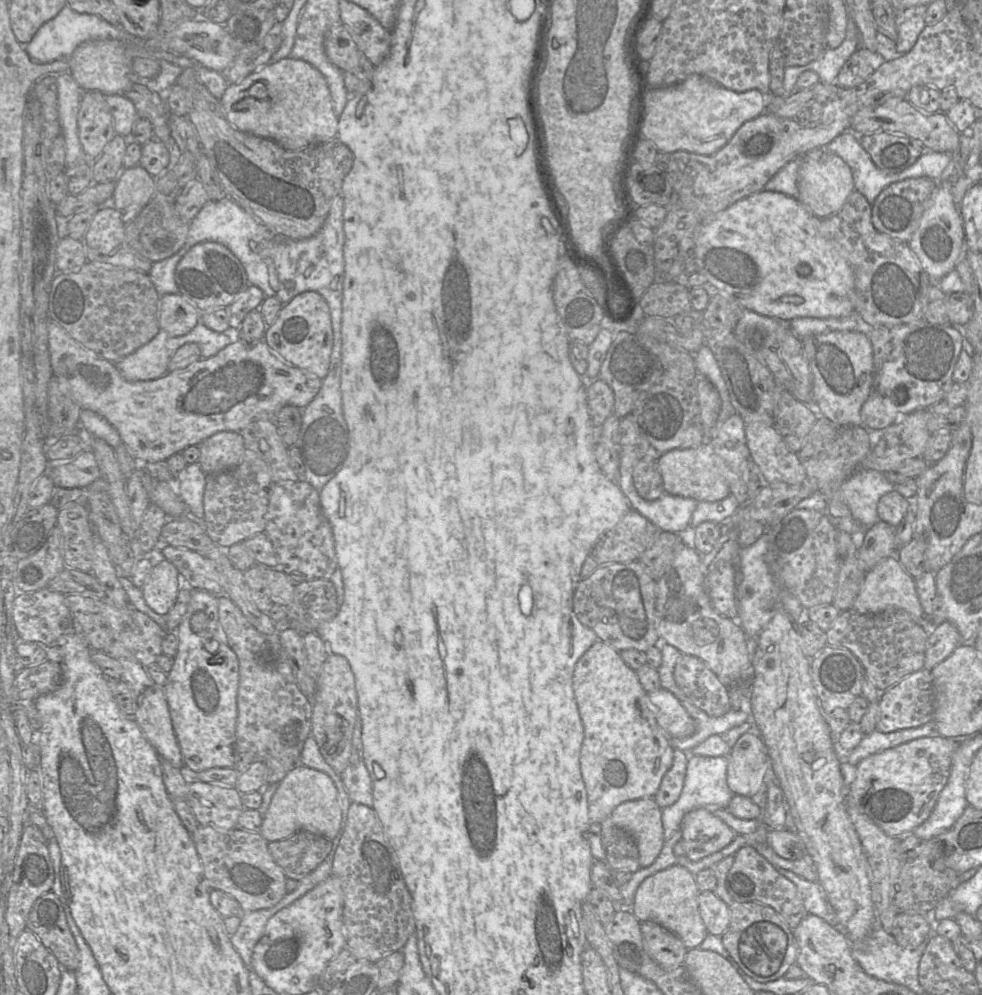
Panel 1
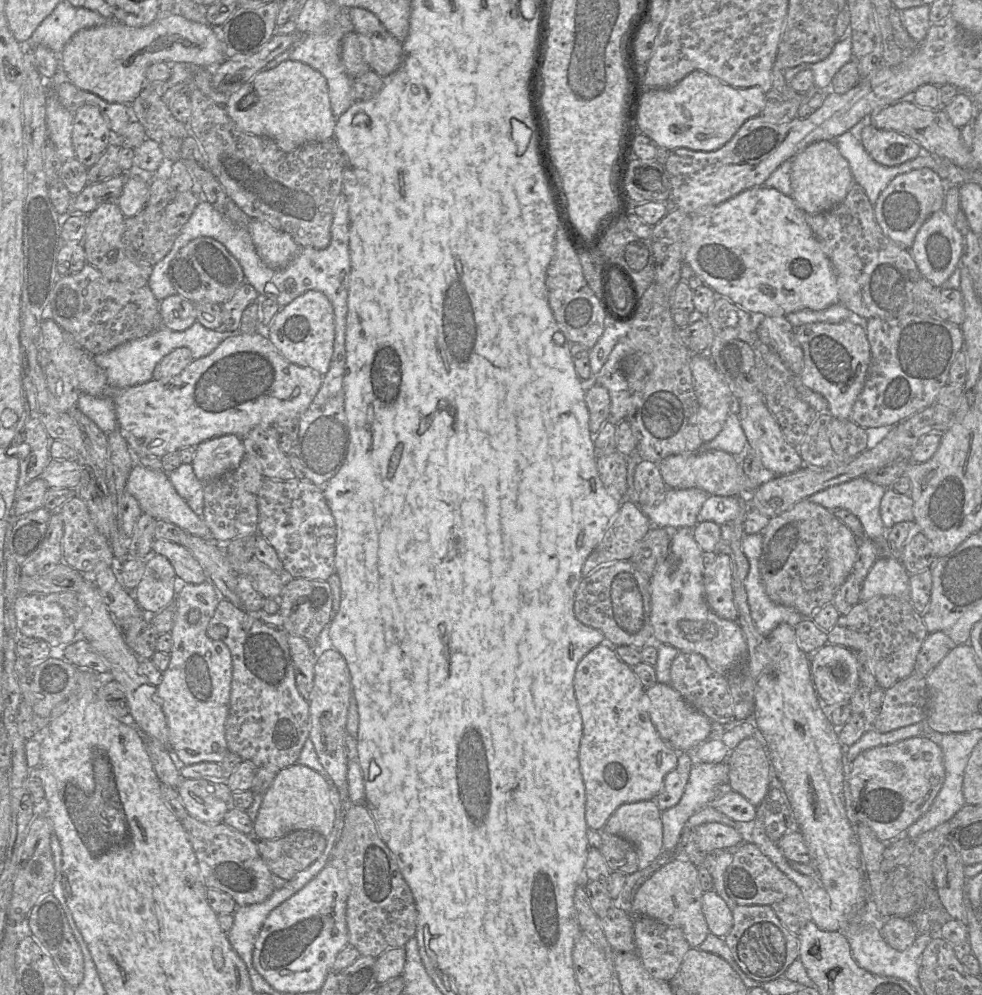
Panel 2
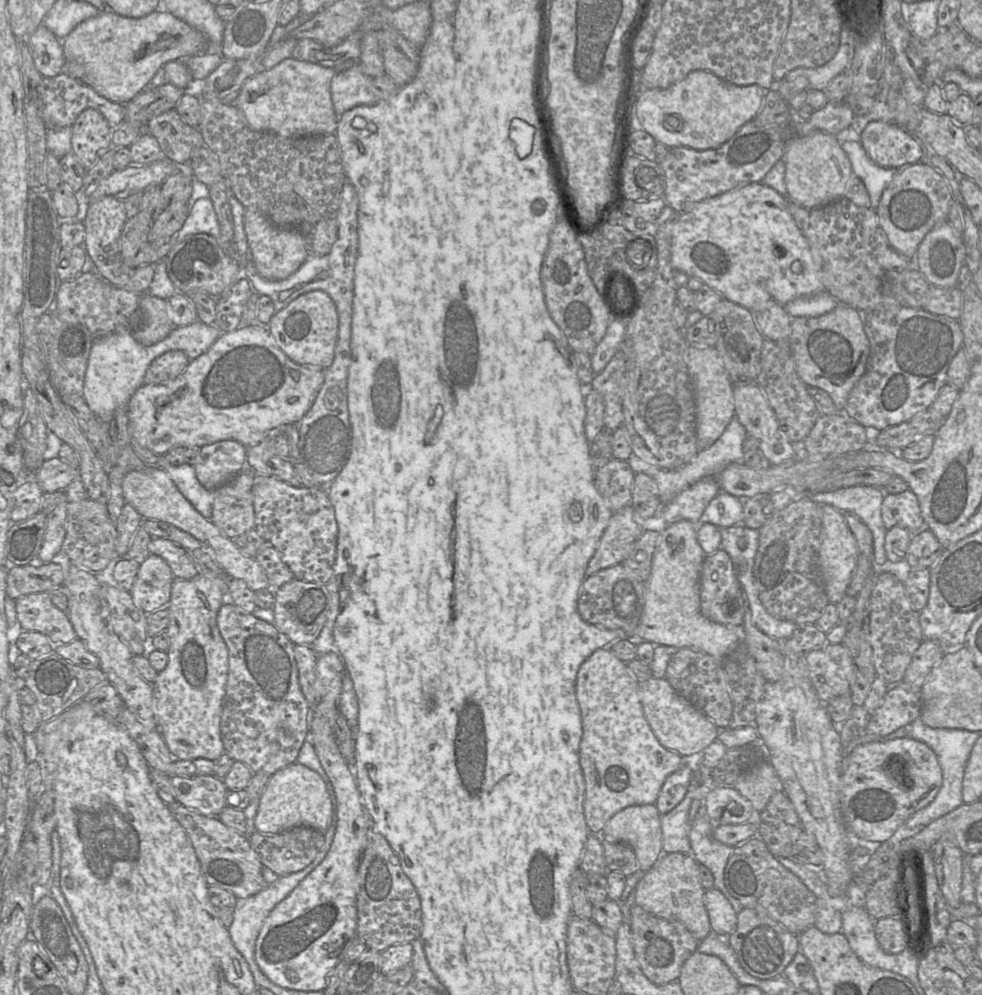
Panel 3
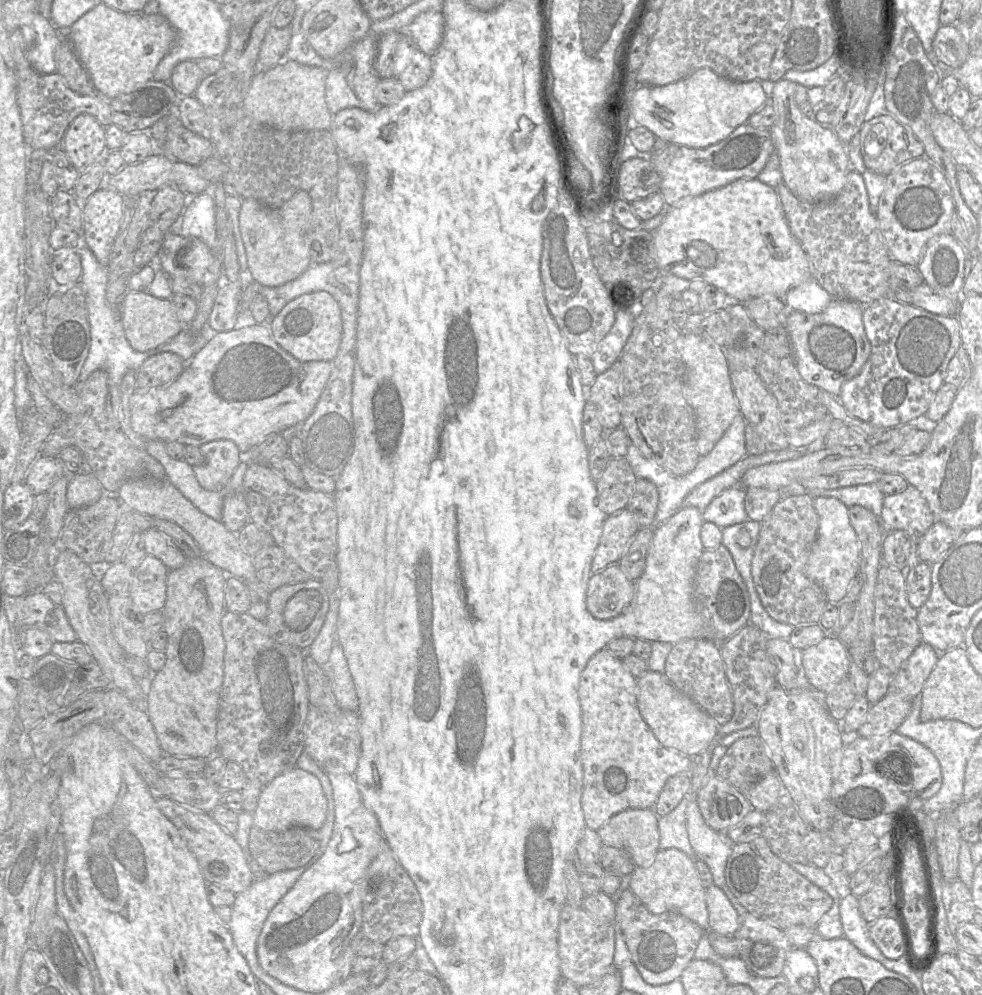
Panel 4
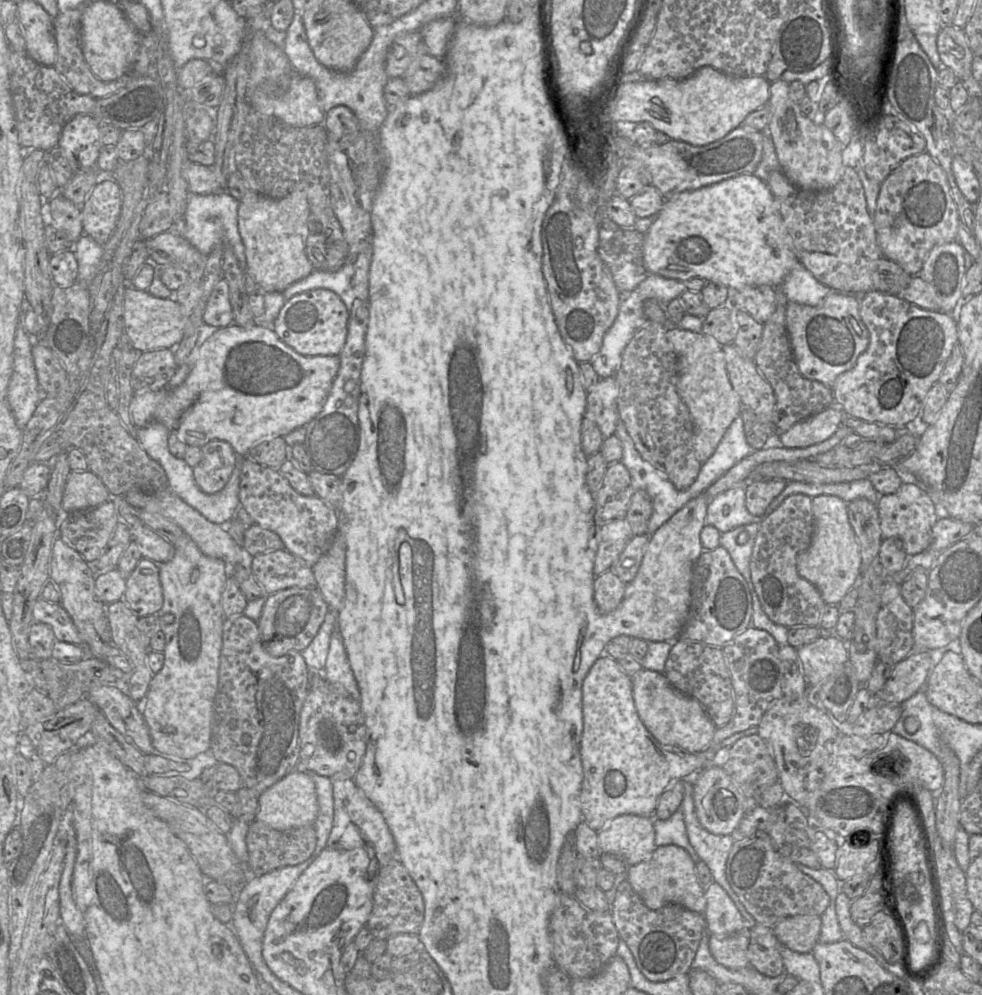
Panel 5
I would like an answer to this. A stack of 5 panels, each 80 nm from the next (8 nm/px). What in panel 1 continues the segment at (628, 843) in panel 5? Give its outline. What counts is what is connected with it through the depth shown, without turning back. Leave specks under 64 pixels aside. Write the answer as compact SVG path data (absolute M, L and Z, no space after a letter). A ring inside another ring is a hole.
M655 798L626 801L610 814L613 823L628 831L636 840L640 867L648 867L659 856L665 843L662 808Z

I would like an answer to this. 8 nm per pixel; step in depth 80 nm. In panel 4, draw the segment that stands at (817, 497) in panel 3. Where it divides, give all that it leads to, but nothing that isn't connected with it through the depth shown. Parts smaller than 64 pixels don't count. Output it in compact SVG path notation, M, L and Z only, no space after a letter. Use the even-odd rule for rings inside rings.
M876 483L848 486L837 489L813 489L806 492L813 499L816 497L834 497L839 499L848 508L860 505L870 510L880 519L882 513L884 494Z

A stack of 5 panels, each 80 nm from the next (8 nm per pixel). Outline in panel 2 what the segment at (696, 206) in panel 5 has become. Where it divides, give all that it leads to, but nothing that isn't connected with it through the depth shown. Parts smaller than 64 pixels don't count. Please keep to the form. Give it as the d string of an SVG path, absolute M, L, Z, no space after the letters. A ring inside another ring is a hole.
M765 185L746 189L734 197L712 207L701 213L689 214L692 217L692 224L689 238L686 242L684 262L689 264L695 275L699 276L704 284L708 285L719 296L724 296L742 309L757 317L761 316L787 316L790 313L804 309L822 310L839 302L836 273L828 256L821 248L811 228L807 224L805 212L797 206L792 197L784 195L775 188Z

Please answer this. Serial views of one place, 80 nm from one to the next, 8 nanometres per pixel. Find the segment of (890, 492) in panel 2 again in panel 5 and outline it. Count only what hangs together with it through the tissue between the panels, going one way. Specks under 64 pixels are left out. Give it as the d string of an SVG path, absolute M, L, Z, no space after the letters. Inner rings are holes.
M903 482L895 493L880 495L877 507L883 540L892 537L901 539L909 557L930 547L932 528L938 520L938 515L935 504L926 491L914 483Z

